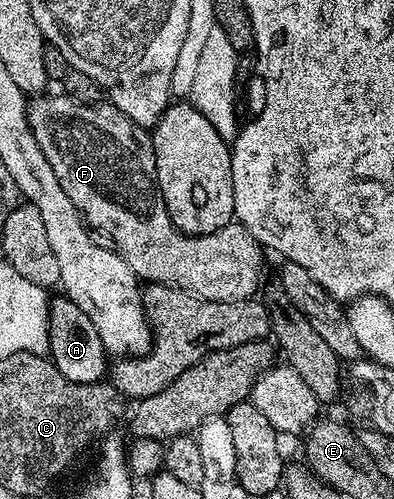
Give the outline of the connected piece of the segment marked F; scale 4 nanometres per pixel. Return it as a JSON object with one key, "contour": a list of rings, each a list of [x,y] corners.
{"contour":[[[57,94],[57,96],[48,95],[37,95],[33,99],[36,101],[31,101],[28,104],[28,125],[34,134],[34,142],[38,142],[38,146],[42,149],[42,154],[46,154],[46,162],[50,162],[50,166],[62,186],[62,190],[66,190],[66,194],[70,194],[70,202],[74,202],[74,206],[84,218],[84,223],[87,224],[89,232],[92,233],[94,239],[103,248],[108,248],[114,254],[121,256],[126,262],[126,266],[130,266],[132,273],[141,281],[154,284],[168,284],[171,288],[181,288],[184,292],[189,292],[192,296],[197,296],[199,300],[238,302],[239,300],[251,300],[261,291],[262,283],[260,284],[260,275],[264,272],[264,255],[266,255],[266,252],[262,245],[254,238],[254,234],[250,234],[250,230],[246,230],[244,224],[233,222],[222,226],[222,230],[214,230],[214,234],[206,234],[205,236],[187,236],[184,232],[179,232],[174,226],[174,222],[166,210],[164,199],[160,193],[160,187],[156,181],[156,159],[154,158],[152,137],[149,129],[141,128],[139,124],[135,124],[129,116],[113,108],[111,103],[79,104],[63,94]]]}

